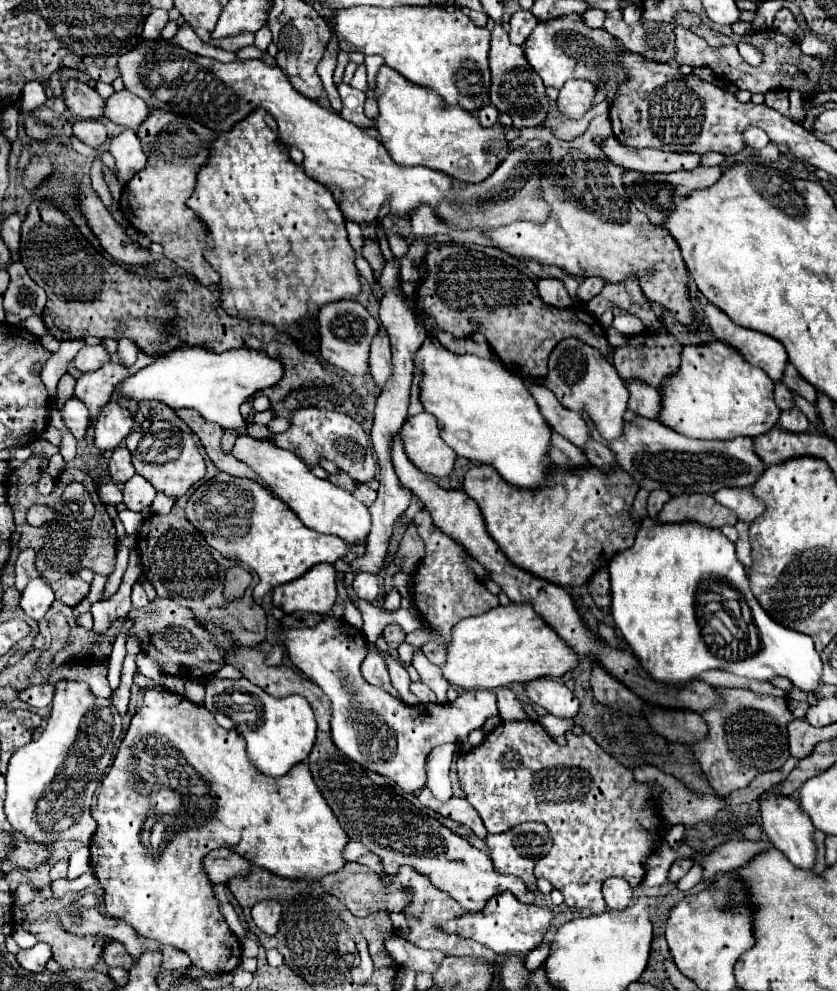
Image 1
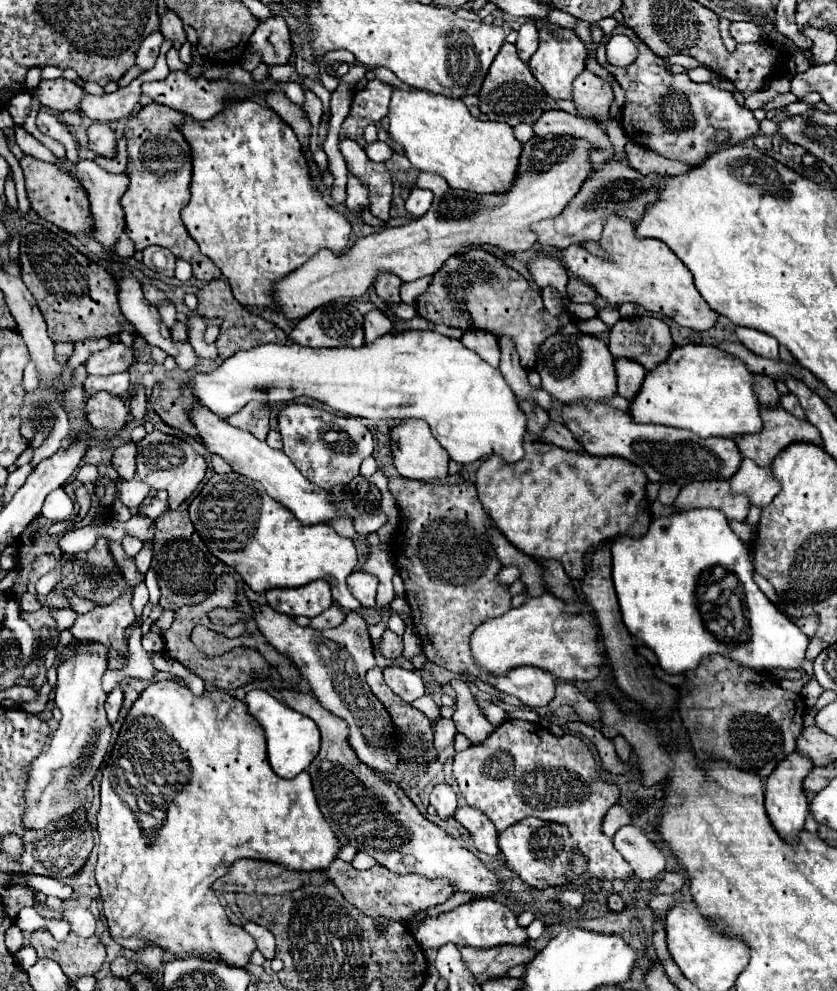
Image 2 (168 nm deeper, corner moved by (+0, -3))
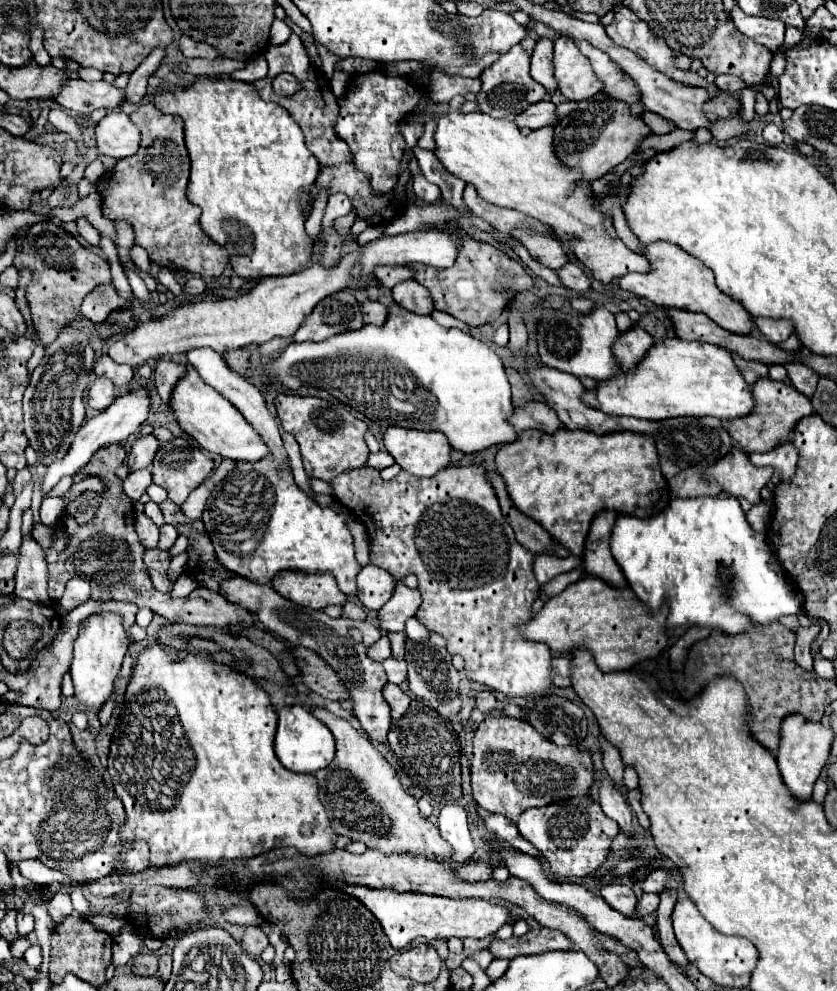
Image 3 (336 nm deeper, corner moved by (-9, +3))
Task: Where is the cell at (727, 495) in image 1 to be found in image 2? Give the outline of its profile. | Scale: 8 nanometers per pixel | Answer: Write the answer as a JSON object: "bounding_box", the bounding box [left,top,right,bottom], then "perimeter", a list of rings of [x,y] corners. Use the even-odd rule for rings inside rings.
{"bounding_box":[731,458,781,508],"perimeter":[[[743,458],[739,472],[735,474],[735,478],[731,478],[731,492],[745,494],[751,506],[757,508],[765,508],[767,504],[771,504],[779,488],[781,486],[771,476],[771,468],[761,468],[749,458]]]}

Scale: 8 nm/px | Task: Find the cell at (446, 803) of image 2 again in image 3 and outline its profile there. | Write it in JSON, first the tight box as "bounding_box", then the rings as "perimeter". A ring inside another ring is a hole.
{"bounding_box":[438,804,476,866],"perimeter":[[[446,804],[438,816],[438,828],[442,838],[452,846],[454,866],[464,866],[466,862],[470,862],[476,846],[468,830],[466,810],[460,804]]]}

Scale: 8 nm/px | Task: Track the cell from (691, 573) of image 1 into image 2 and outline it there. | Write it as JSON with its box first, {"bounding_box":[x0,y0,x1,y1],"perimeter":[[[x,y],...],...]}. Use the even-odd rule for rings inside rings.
{"bounding_box":[613,508,809,674],"perimeter":[[[695,508],[695,510],[687,510],[687,512],[677,512],[669,518],[657,518],[651,522],[649,532],[643,538],[615,538],[613,546],[613,582],[615,582],[615,590],[617,590],[617,598],[619,598],[619,606],[621,606],[621,616],[623,616],[623,624],[627,626],[627,630],[637,636],[639,640],[643,640],[657,656],[659,666],[669,672],[669,674],[683,674],[689,670],[695,670],[703,658],[711,656],[711,654],[721,654],[725,658],[735,660],[739,666],[743,668],[751,668],[755,672],[767,672],[773,668],[783,668],[783,670],[803,670],[803,662],[805,662],[805,650],[809,644],[809,638],[799,630],[799,626],[795,626],[791,620],[787,620],[783,614],[777,612],[777,608],[769,602],[769,598],[757,588],[757,584],[753,582],[753,554],[747,548],[747,544],[743,544],[733,530],[729,528],[729,522],[725,520],[725,514],[719,510],[711,510],[711,508]]]}

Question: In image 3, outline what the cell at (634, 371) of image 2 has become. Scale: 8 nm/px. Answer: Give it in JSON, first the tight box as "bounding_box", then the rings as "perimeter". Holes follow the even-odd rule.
{"bounding_box":[612,326,654,370],"perimeter":[[[632,326],[628,334],[618,334],[616,346],[612,346],[612,352],[616,354],[620,366],[624,370],[630,370],[644,358],[644,354],[650,350],[652,344],[654,344],[654,338],[646,330]]]}

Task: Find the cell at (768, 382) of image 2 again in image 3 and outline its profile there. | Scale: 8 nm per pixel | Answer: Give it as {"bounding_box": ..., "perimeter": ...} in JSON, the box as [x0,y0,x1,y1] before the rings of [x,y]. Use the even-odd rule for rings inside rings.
{"bounding_box":[732,352,768,384],"perimeter":[[[732,352],[732,360],[736,360],[736,366],[748,384],[756,382],[762,376],[768,376],[768,366],[764,366],[762,362],[748,362],[740,356],[736,356],[736,352]]]}

